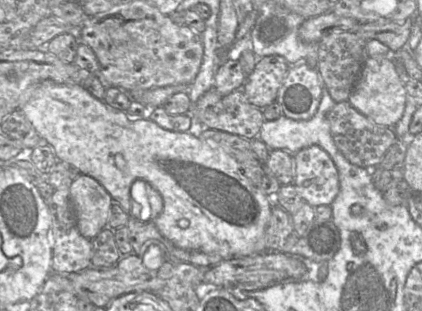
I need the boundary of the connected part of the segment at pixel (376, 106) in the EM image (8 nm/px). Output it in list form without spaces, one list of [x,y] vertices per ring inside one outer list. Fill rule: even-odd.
[[[368,57],[347,101],[375,124],[393,128],[403,116],[406,97],[405,85],[392,60],[389,57]]]

